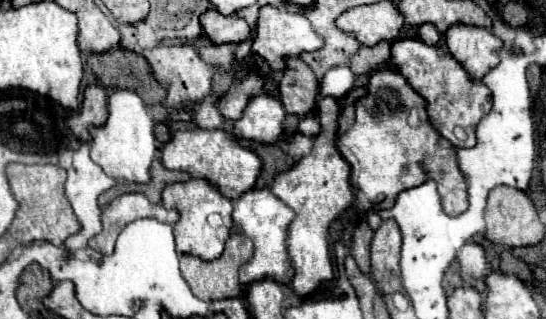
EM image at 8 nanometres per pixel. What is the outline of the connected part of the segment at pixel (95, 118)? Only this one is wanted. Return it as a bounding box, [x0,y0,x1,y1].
[68,83,108,141]

